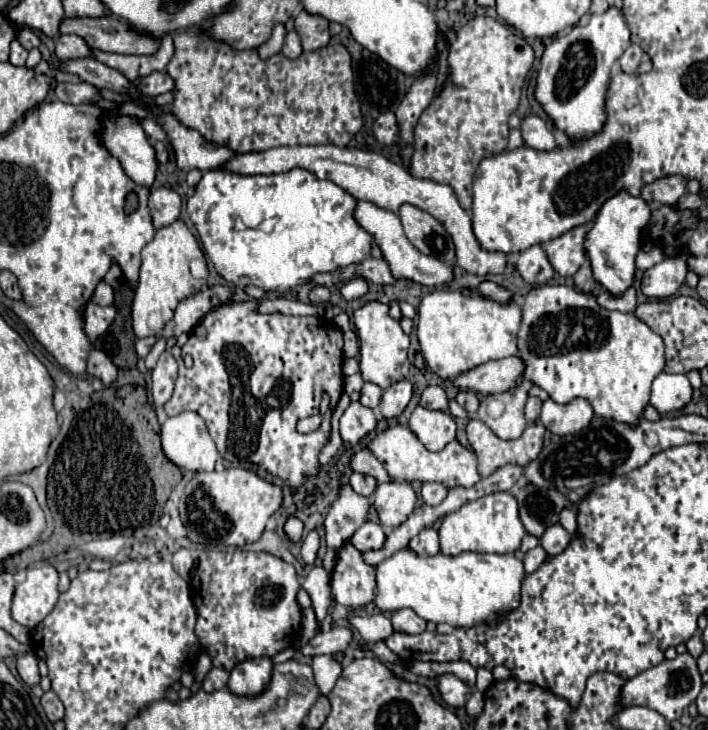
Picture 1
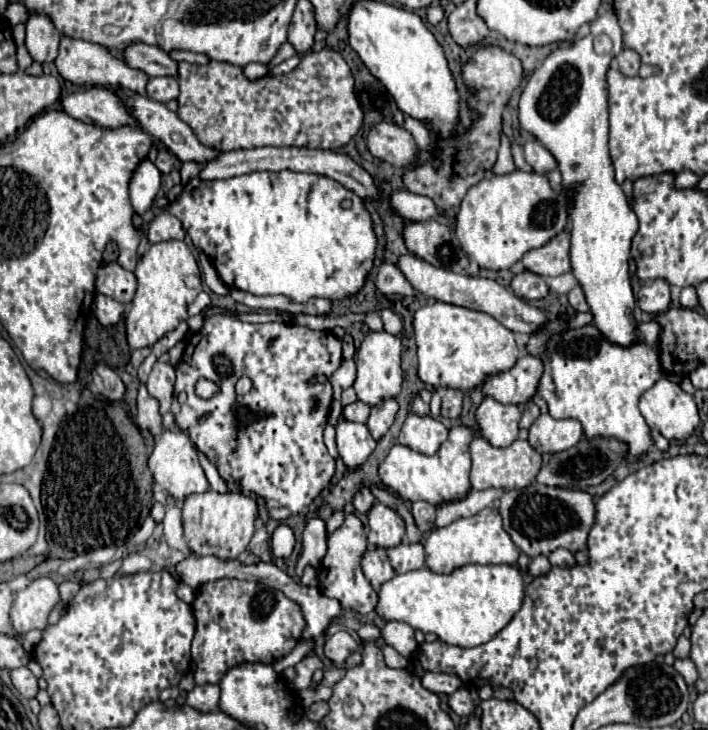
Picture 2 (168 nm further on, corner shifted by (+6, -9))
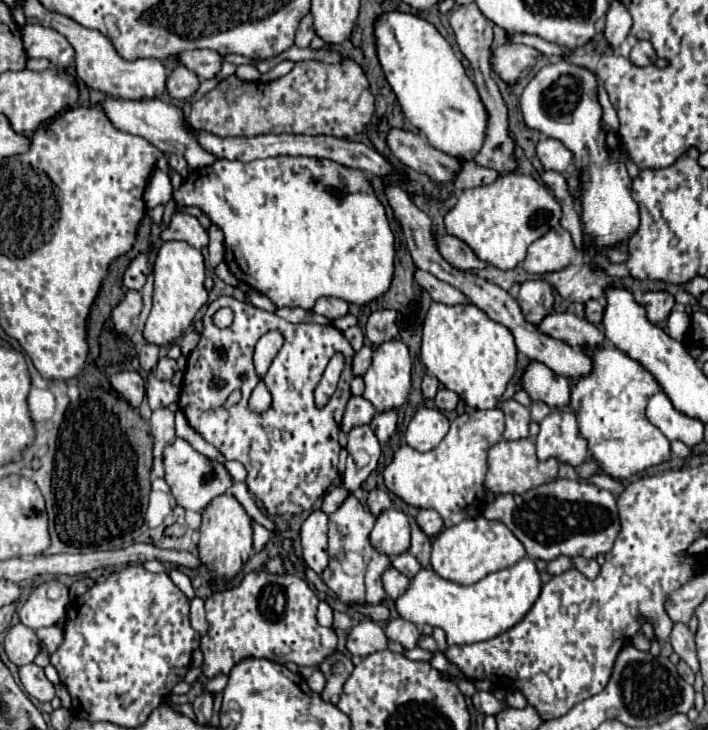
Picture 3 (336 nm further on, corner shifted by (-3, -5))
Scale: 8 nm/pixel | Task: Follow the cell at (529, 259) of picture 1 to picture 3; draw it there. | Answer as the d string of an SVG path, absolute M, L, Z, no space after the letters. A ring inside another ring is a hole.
M527 280L521 284L517 302L525 318L537 324L553 308L553 286L547 280Z

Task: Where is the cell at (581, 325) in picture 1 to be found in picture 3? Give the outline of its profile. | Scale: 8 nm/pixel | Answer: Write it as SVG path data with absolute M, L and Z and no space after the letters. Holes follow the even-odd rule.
M609 342L585 346L585 350L593 360L593 370L571 386L569 408L579 422L579 432L589 442L593 458L613 478L629 478L669 460L669 440L645 416L647 400L661 390L657 378L641 362L629 358Z

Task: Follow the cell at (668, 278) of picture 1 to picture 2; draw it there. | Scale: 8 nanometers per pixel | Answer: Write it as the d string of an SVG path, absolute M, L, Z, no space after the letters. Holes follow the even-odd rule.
M654 280L640 288L638 306L648 314L660 314L670 304L670 284L666 280Z

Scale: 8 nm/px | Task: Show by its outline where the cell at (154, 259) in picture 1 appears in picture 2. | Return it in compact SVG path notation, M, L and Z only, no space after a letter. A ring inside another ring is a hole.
M180 240L152 244L150 250L138 260L134 274L138 280L138 290L132 310L126 316L126 332L132 348L146 348L160 340L166 332L174 330L182 320L188 320L186 308L202 290L202 280L194 254Z

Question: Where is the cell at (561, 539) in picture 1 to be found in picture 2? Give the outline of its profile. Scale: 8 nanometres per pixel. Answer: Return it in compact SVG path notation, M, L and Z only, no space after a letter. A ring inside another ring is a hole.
M564 548L554 550L548 558L550 558L550 564L552 564L552 566L560 566L560 568L572 568L572 566L576 566L574 554L568 552L568 550L564 550Z

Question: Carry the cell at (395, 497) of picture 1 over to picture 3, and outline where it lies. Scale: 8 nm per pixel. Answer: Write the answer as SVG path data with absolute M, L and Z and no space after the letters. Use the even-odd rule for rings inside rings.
M389 508L379 514L375 528L371 530L371 544L375 550L387 556L397 556L399 552L405 552L409 548L409 536L411 526L407 514Z

